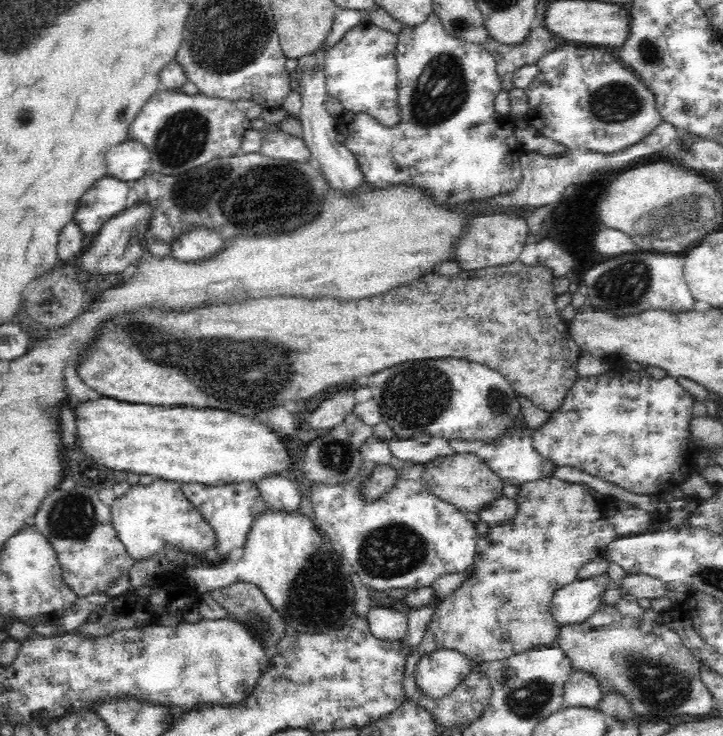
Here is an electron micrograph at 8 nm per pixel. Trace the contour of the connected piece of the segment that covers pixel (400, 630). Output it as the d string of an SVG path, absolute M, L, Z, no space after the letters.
M371 606L368 619L372 631L380 638L406 637L408 633L408 611L394 606Z

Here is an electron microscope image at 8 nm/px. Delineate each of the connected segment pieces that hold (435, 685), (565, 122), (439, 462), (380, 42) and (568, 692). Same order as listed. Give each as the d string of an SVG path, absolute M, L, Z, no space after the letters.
M440 648L420 658L416 679L430 695L444 696L472 670L472 662L457 650Z
M563 42L559 48L539 60L537 65L539 74L535 82L525 88L530 108L524 122L534 123L539 132L559 140L571 150L616 152L640 142L641 138L663 121L654 88L632 67L622 64L602 48Z
M476 453L453 454L427 462L423 481L428 491L436 497L460 511L476 513L488 511L499 499L504 499L504 487L507 485L502 477L492 471L488 461Z
M374 25L356 26L354 31L325 54L327 95L336 97L346 111L366 112L384 128L404 122L398 103L399 73L395 57L398 36Z
M575 668L564 688L564 706L591 708L600 702L604 696L598 677L588 669Z

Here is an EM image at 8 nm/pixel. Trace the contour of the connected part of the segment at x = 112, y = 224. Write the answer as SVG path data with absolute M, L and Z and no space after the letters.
M130 205L125 212L108 220L96 235L90 249L78 260L81 270L91 274L120 274L127 264L141 257L146 249L145 226L147 225L147 208Z

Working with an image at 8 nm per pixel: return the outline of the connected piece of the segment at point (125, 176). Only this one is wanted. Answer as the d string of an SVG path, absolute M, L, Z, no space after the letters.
M129 140L110 148L105 174L123 181L142 178L151 170L150 150L140 142Z

